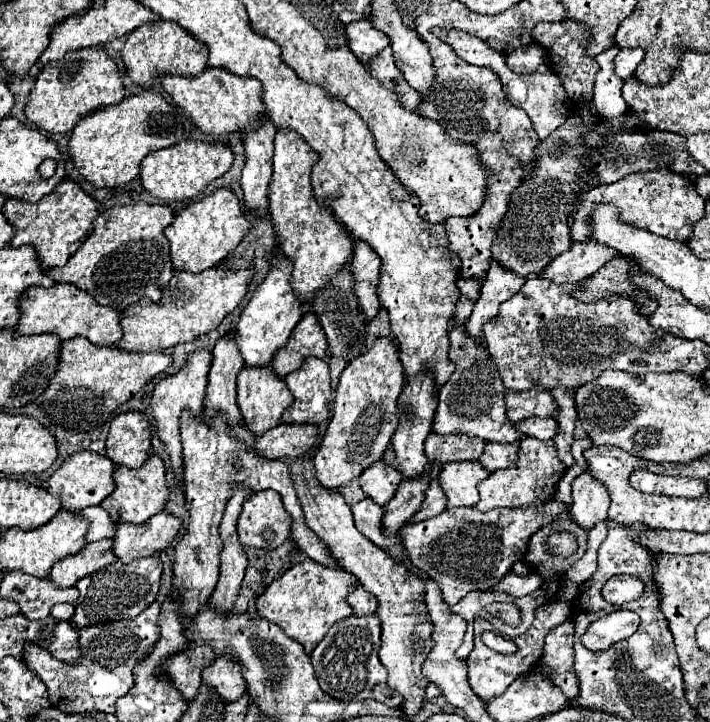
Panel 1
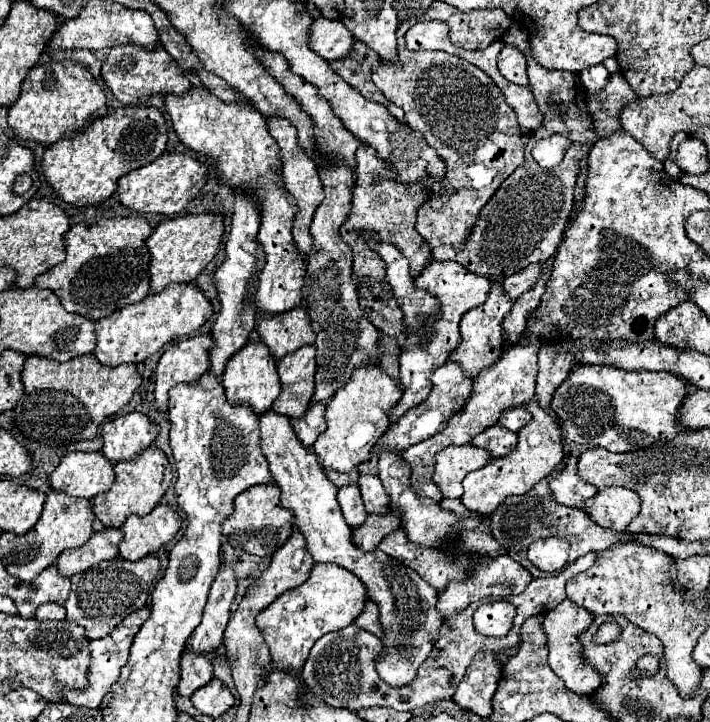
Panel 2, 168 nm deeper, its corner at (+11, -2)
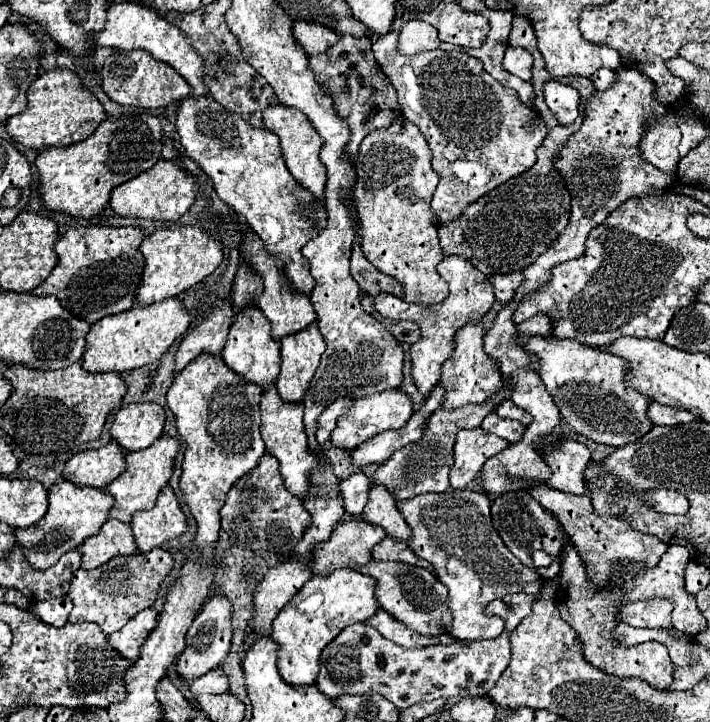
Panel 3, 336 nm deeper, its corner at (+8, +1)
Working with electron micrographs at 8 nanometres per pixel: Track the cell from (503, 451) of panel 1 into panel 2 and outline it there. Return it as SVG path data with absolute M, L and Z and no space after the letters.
M492 425L486 431L482 431L480 435L476 435L470 441L470 445L486 449L492 457L504 457L516 447L516 433L512 433L500 425Z

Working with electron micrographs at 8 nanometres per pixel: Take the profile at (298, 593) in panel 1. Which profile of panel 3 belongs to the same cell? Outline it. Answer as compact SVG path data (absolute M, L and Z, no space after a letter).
M341 568L329 576L313 576L303 588L285 604L273 620L273 640L279 644L277 668L281 678L291 686L313 686L319 674L323 648L349 624L365 622L379 610L375 598L375 578L357 570Z

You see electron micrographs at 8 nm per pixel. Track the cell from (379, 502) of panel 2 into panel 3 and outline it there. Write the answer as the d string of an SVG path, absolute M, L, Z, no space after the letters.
M373 486L369 492L367 508L363 510L363 520L375 526L383 526L387 536L409 544L411 542L411 528L407 526L405 518L395 506L395 498L383 486Z

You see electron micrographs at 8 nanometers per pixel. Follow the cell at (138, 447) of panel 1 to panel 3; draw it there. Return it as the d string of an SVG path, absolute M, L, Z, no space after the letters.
M155 402L123 404L115 412L111 426L111 436L125 450L135 452L139 448L151 446L163 432L165 410Z

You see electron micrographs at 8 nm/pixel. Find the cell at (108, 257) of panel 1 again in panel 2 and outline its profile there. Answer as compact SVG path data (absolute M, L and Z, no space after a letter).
M138 215L76 223L66 233L66 259L38 275L36 285L54 291L70 313L84 315L92 321L108 317L116 309L138 303L150 293L150 253L146 247L150 233L150 223Z

